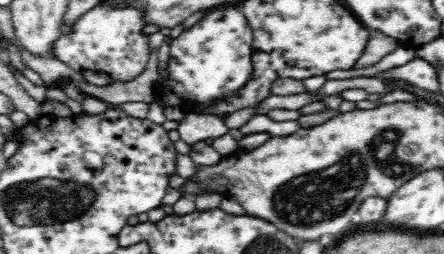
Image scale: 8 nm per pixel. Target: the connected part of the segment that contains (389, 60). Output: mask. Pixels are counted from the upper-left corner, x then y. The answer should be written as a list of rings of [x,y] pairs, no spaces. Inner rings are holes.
[[[402,44],[394,52],[390,52],[376,64],[372,64],[368,68],[350,69],[350,70],[334,70],[326,74],[327,79],[347,79],[358,76],[374,77],[380,73],[389,71],[391,68],[402,66],[416,58],[415,48],[411,45]]]

